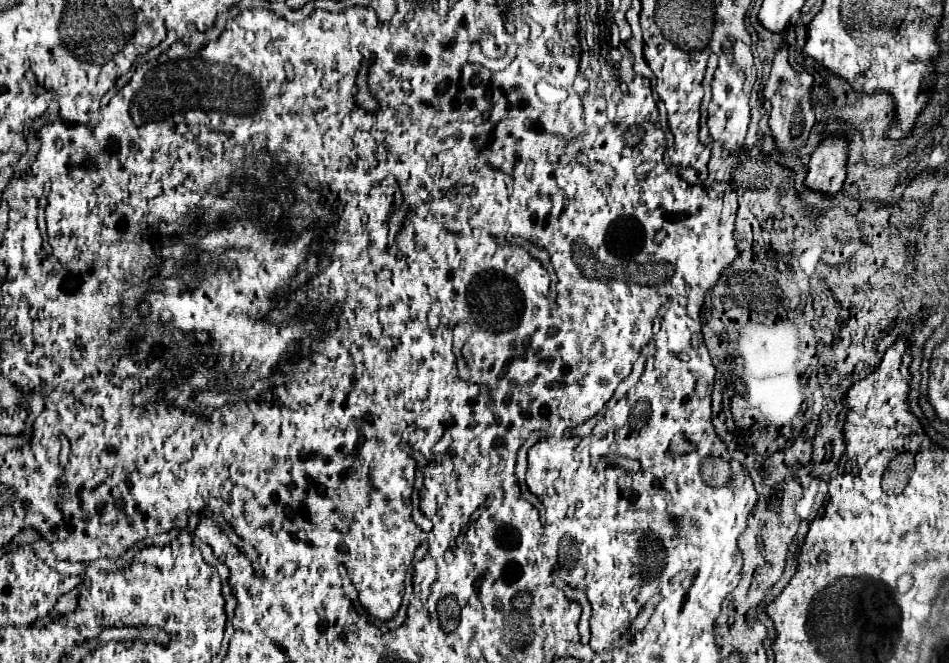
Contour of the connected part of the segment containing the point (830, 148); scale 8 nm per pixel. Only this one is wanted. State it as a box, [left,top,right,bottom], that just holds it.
[804,139,848,197]

